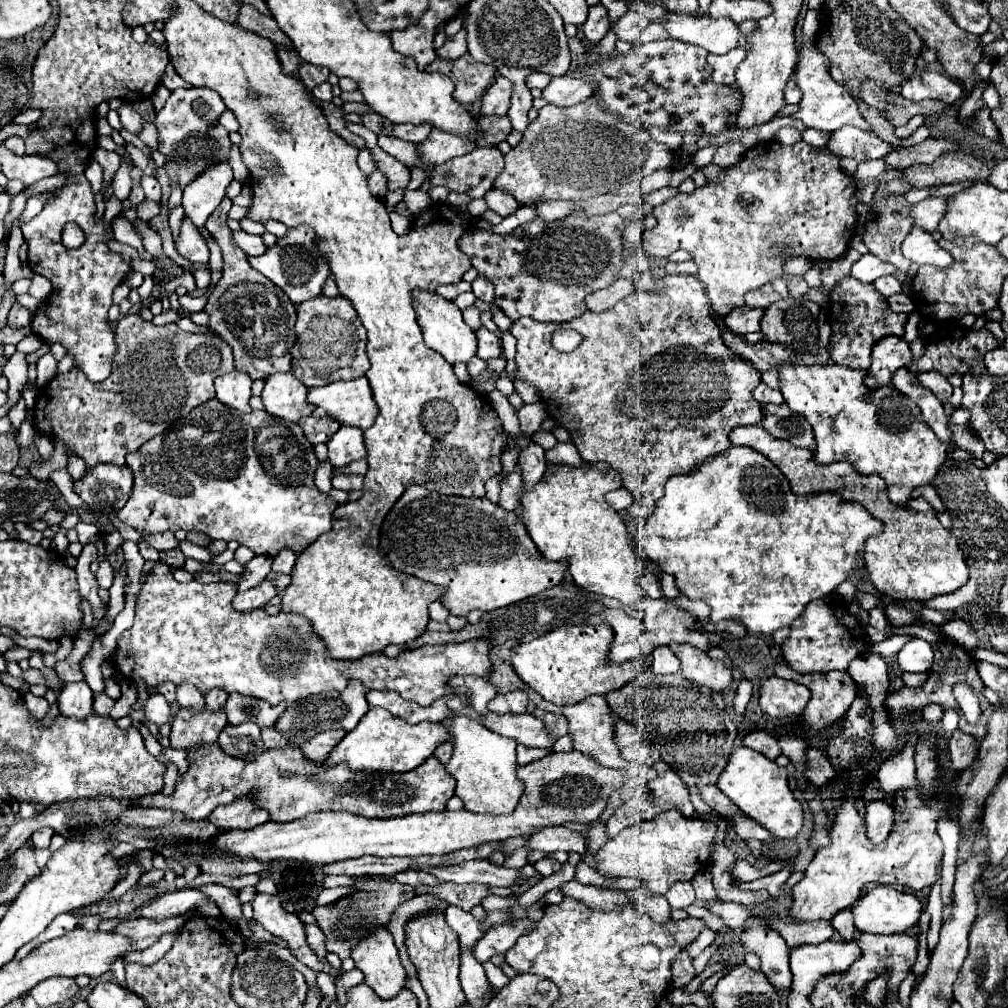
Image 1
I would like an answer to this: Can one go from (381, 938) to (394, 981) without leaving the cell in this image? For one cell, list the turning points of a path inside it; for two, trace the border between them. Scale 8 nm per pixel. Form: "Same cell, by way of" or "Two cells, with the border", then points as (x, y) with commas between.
Same cell, by way of (387, 945), (387, 969)

